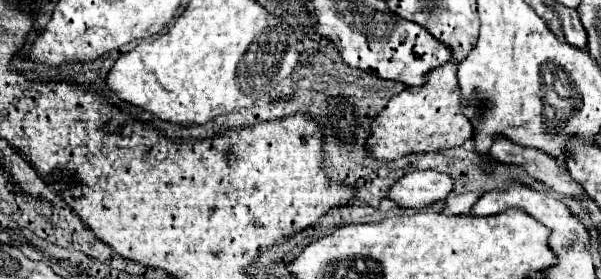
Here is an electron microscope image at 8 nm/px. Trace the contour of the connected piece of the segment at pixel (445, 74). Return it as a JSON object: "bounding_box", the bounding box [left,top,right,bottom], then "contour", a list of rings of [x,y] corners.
{"bounding_box":[368,62,474,162],"contour":[[[446,62],[426,74],[426,82],[418,88],[406,88],[392,96],[388,106],[376,116],[372,124],[372,138],[368,150],[382,162],[396,160],[410,152],[430,152],[442,146],[462,146],[474,136],[474,126],[466,124],[464,98],[456,80],[456,64]]]}

